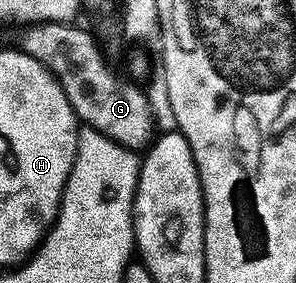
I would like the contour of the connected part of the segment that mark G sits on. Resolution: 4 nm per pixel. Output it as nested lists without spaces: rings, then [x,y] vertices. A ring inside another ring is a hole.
[[[73,22],[29,24],[23,30],[26,32],[22,35],[21,50],[51,71],[64,89],[74,114],[85,126],[104,133],[104,137],[112,137],[112,141],[130,151],[141,152],[149,148],[156,128],[145,90],[129,78],[121,79],[106,64],[99,40],[91,32],[90,36],[84,28],[74,26],[78,25]]]

